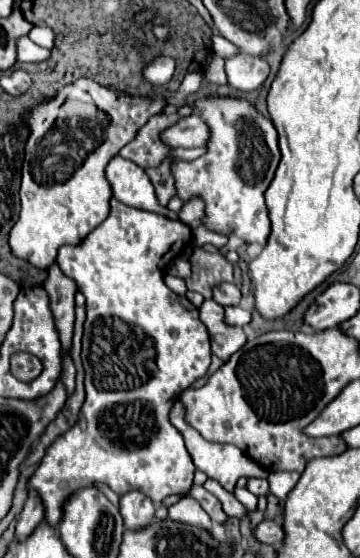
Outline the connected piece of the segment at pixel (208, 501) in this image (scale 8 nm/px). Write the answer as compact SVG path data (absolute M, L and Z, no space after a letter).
M194 485L192 491L190 491L190 497L194 497L194 499L202 505L202 509L212 517L212 521L216 521L216 523L220 523L220 525L224 525L224 523L228 521L228 515L222 511L220 501L218 501L212 493L208 493L204 487Z

